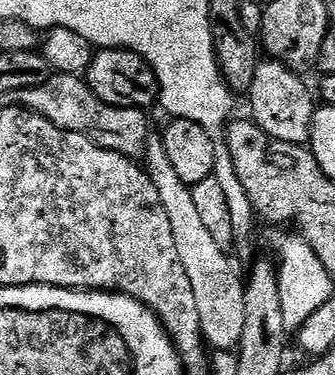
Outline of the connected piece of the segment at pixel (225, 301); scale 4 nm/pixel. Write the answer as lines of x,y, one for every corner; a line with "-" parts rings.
148,136
147,151
141,161
153,187
157,187
157,195
161,195
161,207
165,207
165,215
169,215
169,227
172,228
177,255
180,256
181,265
189,277
189,283
192,284
206,344
221,351
236,350
245,329
246,282
243,274
235,267
236,262
221,251
204,226
193,200
191,187
181,182
169,155
165,155
162,136

